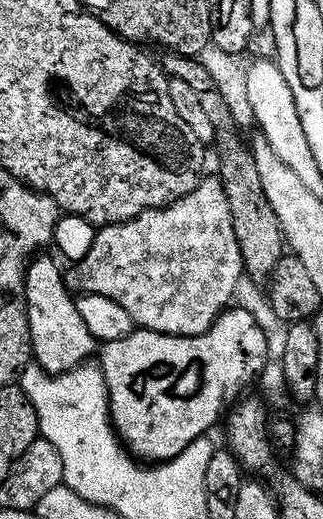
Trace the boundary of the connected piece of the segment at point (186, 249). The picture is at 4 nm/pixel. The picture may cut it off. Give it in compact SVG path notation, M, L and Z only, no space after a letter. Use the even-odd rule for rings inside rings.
M203 178L191 193L185 194L181 199L163 208L145 210L143 213L136 214L131 220L100 227L93 238L93 246L89 246L89 254L85 254L85 258L74 261L65 272L67 287L71 289L72 293L105 294L105 298L113 298L117 306L122 306L128 312L132 325L148 328L150 332L164 332L170 336L199 336L206 332L215 321L216 316L232 303L231 295L234 294L239 279L243 280L244 276L241 248L238 246L237 236L233 230L233 214L230 213L229 199L226 198L222 182L218 178L212 178L212 180Z

